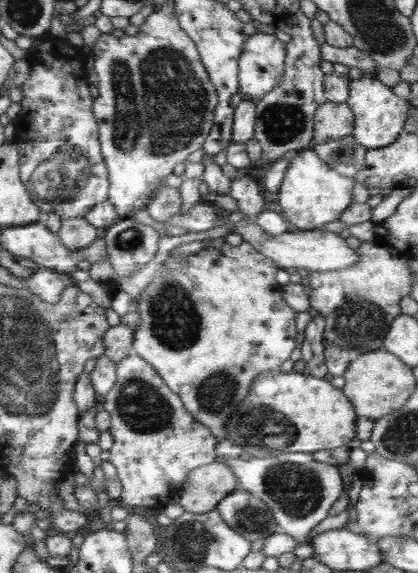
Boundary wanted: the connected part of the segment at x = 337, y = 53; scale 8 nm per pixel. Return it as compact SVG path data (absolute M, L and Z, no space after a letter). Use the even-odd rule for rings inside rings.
M320 42L319 55L322 61L331 62L331 64L343 64L348 68L358 68L367 75L374 76L376 72L379 72L374 60L354 46L337 48Z

